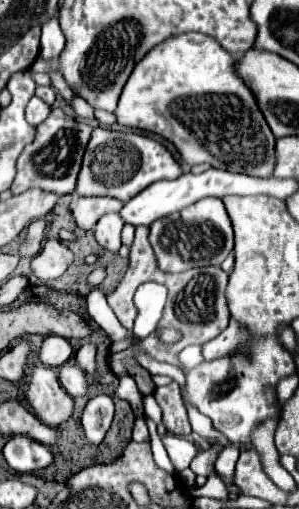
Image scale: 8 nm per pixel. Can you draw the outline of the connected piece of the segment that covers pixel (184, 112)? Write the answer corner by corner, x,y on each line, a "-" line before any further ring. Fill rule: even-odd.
188,32
164,40
162,44
158,44
158,48
152,48
150,56
144,56
130,74
114,110
116,122
128,128
160,134
178,148
182,160
186,160
188,164
208,162
214,168
224,168
250,176
272,176
276,138
258,108
256,94
238,74
236,64
238,58
226,52
214,38
206,34

